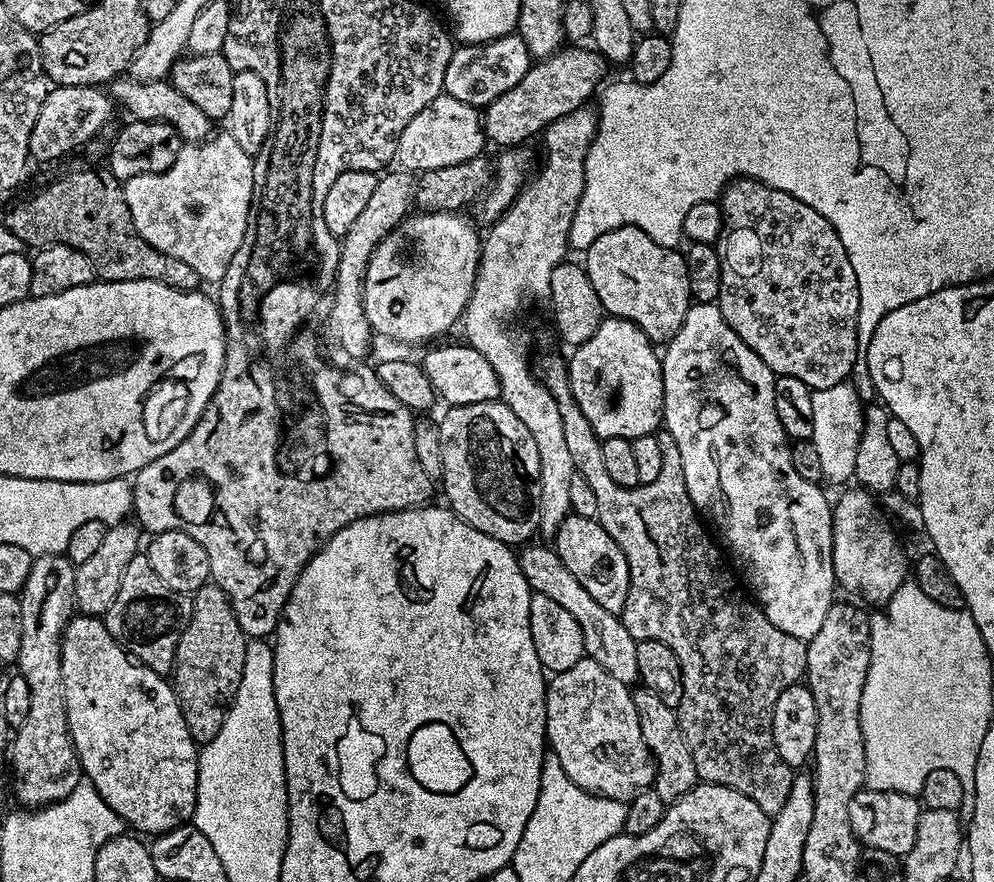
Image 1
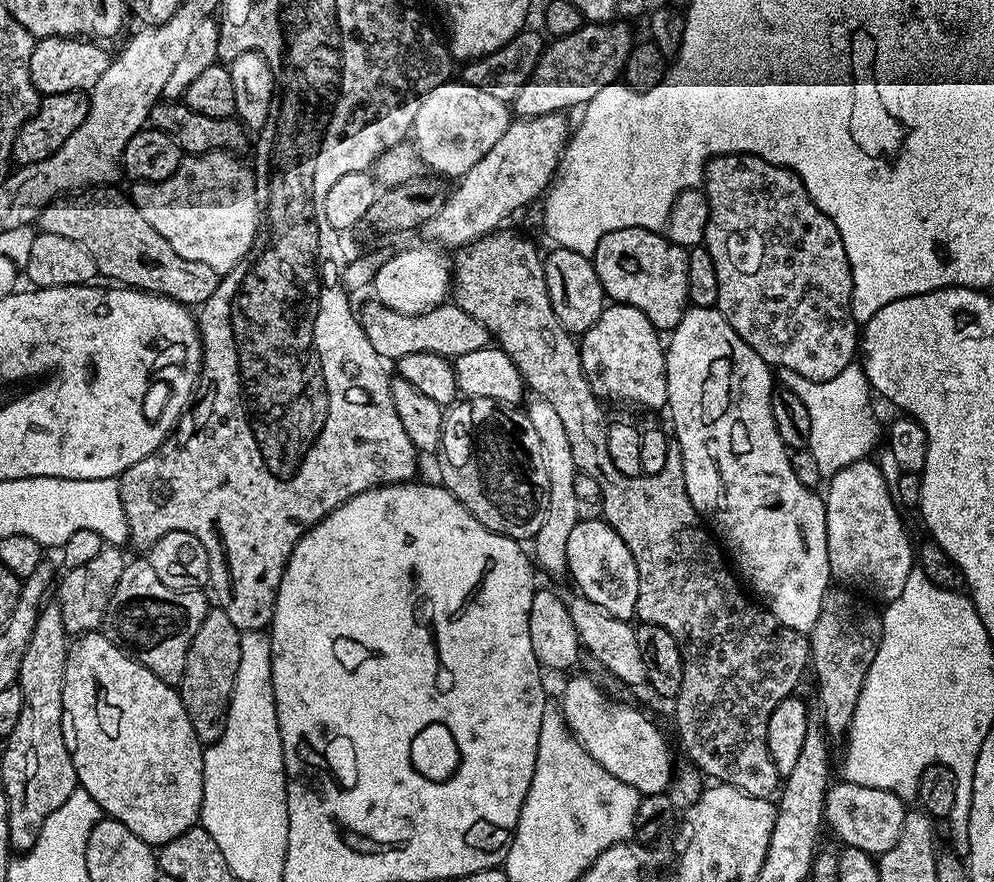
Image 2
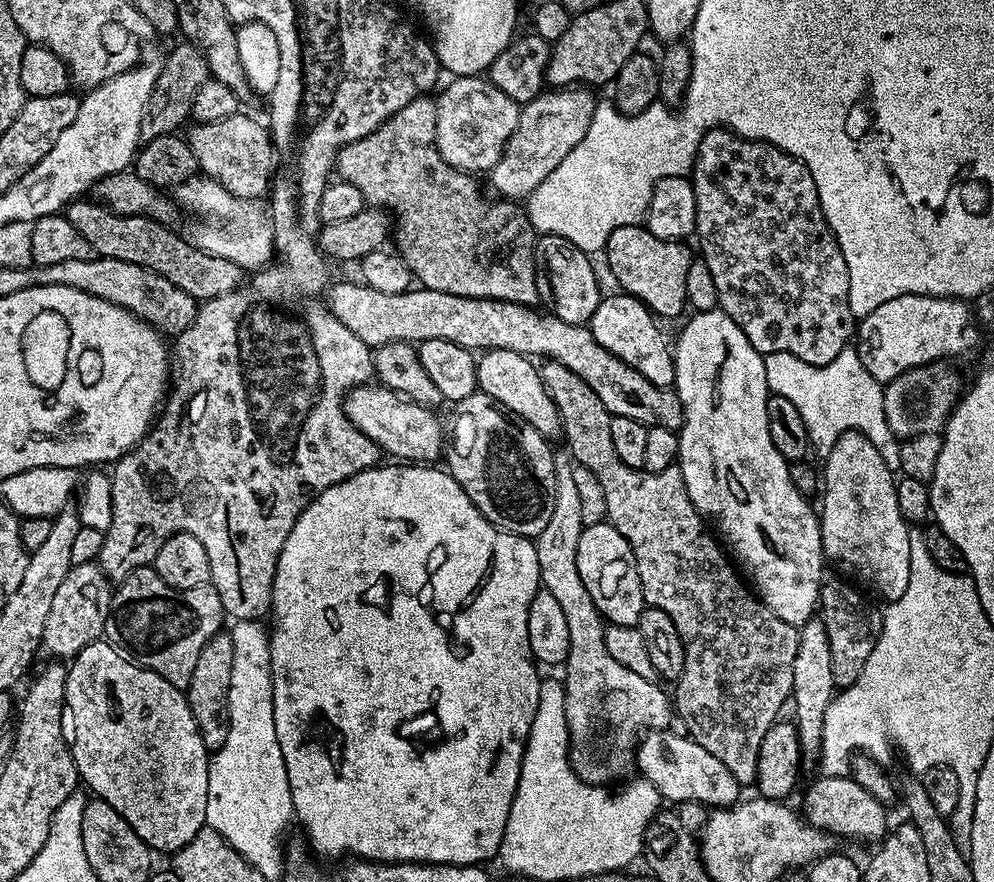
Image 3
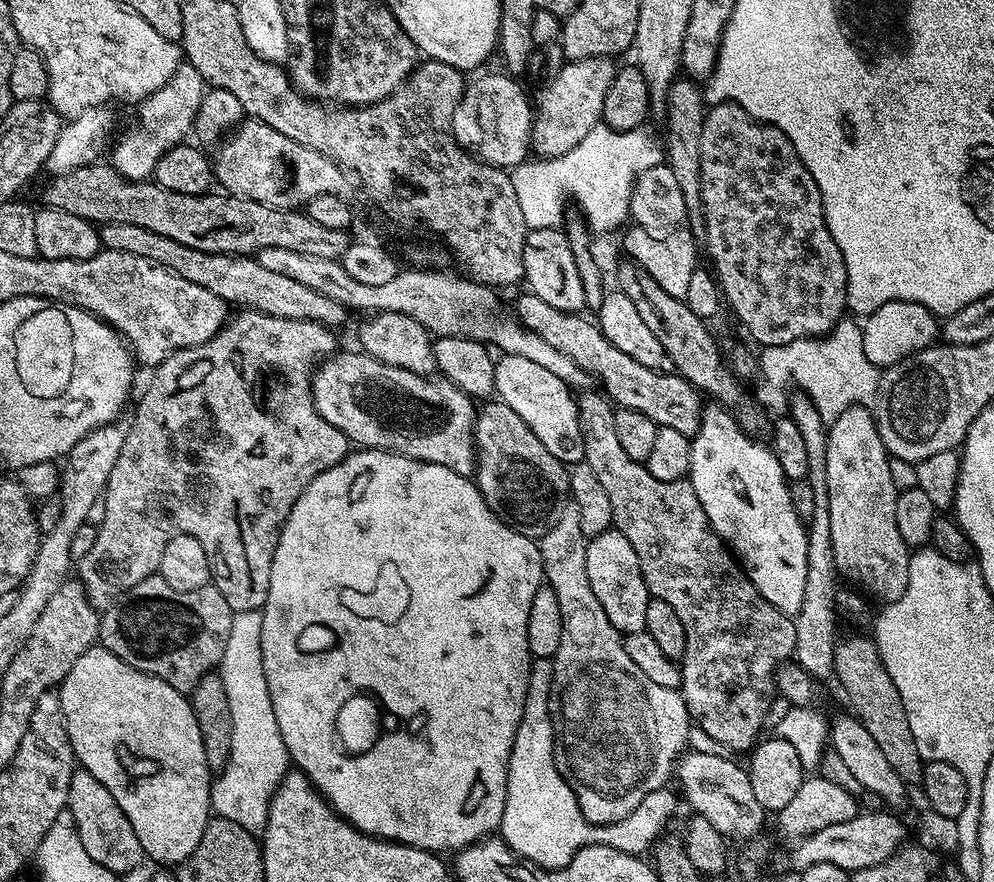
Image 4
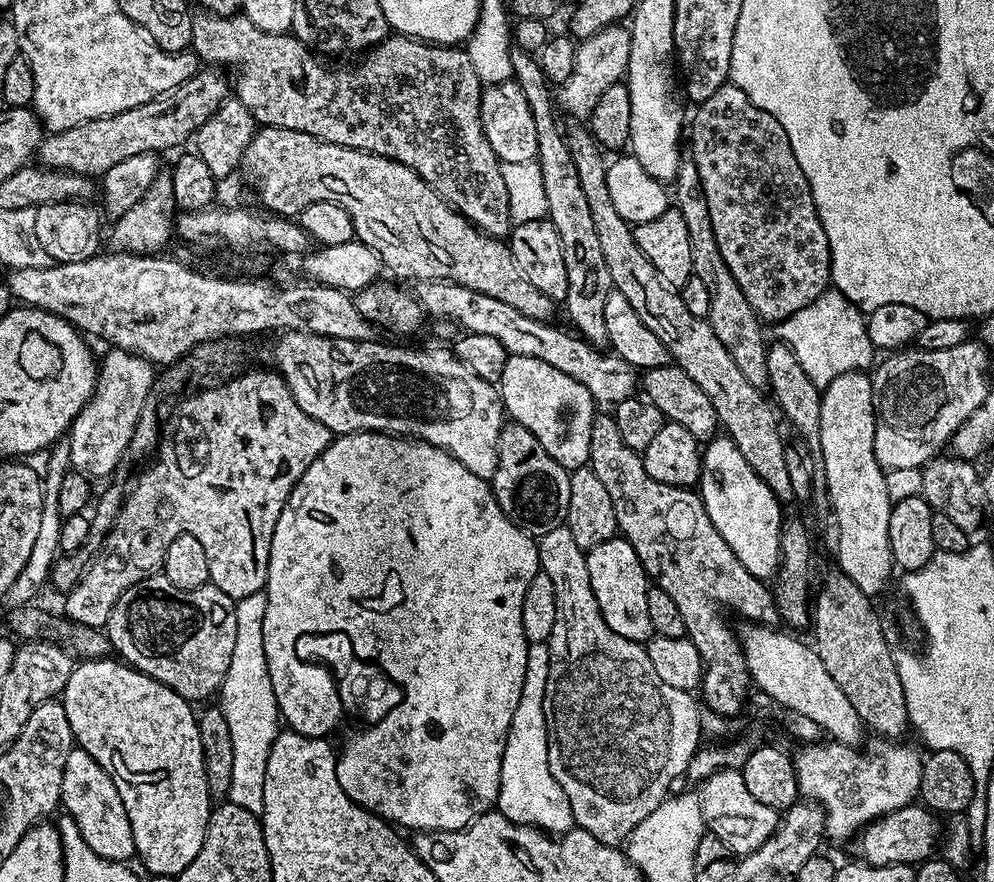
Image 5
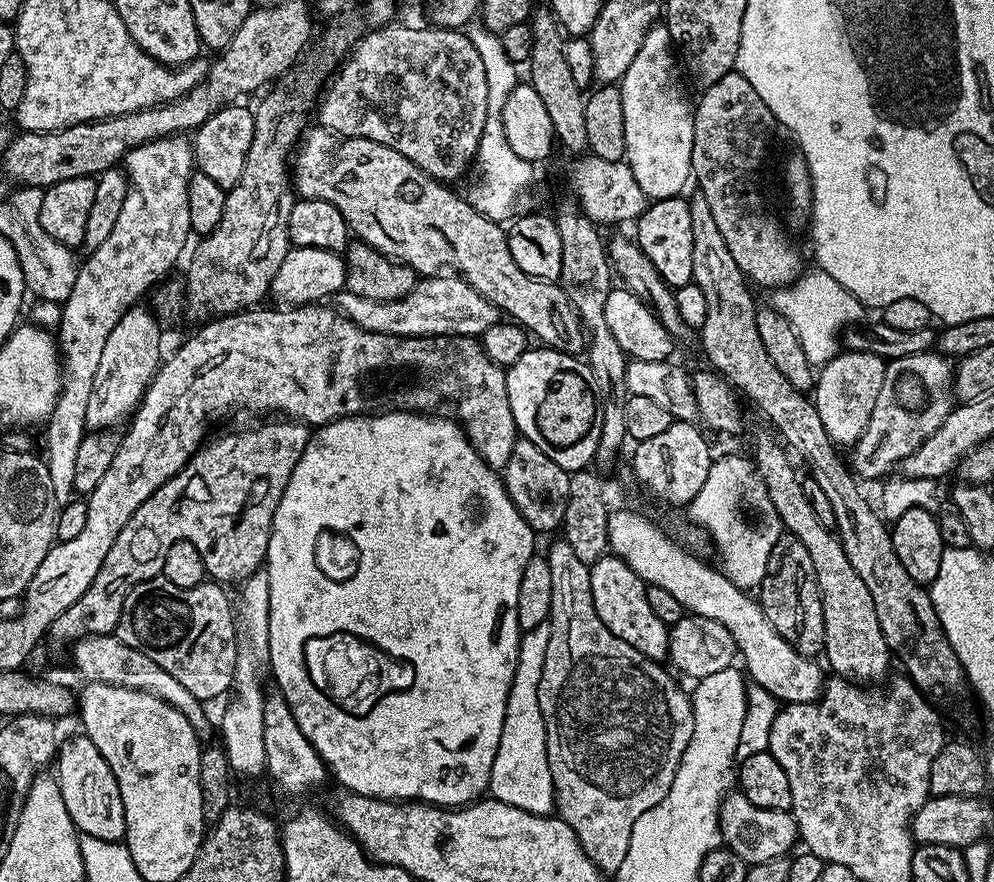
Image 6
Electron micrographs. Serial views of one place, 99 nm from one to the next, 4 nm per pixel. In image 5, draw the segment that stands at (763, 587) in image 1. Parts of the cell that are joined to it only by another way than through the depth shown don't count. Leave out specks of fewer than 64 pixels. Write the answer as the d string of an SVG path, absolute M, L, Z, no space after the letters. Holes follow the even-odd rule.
M720 434L707 441L702 452L698 491L700 501L706 506L706 514L710 514L710 522L714 522L718 534L726 538L726 546L734 550L738 562L759 580L775 577L780 567L782 504L770 486L750 470L750 462L742 458L738 446L734 446L728 435Z

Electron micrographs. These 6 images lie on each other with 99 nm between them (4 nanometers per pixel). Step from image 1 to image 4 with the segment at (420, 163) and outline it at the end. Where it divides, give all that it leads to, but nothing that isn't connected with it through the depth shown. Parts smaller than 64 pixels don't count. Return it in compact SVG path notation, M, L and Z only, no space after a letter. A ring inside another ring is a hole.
M507 74L480 76L464 89L464 97L454 110L452 132L456 141L486 164L511 170L529 159L532 142L534 104L520 89L521 81Z

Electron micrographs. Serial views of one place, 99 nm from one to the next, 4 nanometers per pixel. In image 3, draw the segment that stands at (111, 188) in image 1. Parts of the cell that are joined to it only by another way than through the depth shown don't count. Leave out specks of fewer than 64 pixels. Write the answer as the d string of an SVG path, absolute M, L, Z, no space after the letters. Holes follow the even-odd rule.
M77 198L68 205L66 215L70 226L90 242L97 257L114 258L118 262L132 262L160 274L178 290L186 290L198 302L213 300L240 287L245 279L245 269L239 268L230 258L218 258L218 254L206 254L206 250L196 247L195 243L183 240L167 224L159 224L149 216L123 216L114 214L109 208L88 198Z

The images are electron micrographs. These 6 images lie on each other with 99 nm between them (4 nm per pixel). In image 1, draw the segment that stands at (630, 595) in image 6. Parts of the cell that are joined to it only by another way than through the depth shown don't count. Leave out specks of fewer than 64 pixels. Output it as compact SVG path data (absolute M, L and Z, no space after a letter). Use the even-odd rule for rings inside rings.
M570 514L564 519L562 526L558 526L554 547L566 570L570 570L570 574L574 574L578 582L582 582L582 590L586 590L586 594L590 594L590 598L594 598L598 606L617 614L623 613L626 594L630 590L630 570L626 554L618 550L618 542L614 542L610 534L606 534L599 520Z

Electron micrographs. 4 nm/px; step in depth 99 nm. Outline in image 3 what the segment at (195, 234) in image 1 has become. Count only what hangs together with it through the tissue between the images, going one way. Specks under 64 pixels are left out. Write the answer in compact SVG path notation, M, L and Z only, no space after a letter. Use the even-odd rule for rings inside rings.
M203 174L179 184L174 190L174 199L187 215L189 212L200 219L194 243L196 247L206 250L206 254L230 258L230 262L245 270L263 269L273 259L274 237L270 217L257 201L230 194L230 190L223 188L217 180Z

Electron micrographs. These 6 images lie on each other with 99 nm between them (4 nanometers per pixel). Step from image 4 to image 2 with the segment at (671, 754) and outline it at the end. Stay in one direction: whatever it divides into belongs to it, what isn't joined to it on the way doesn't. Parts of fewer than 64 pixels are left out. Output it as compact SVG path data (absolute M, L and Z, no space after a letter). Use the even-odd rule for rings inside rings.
M539 398L530 400L527 401L529 404L526 404L526 411L542 442L542 458L546 462L546 475L550 478L550 502L546 506L546 522L542 522L542 530L538 530L538 534L531 541L530 552L541 573L544 571L552 576L563 577L568 570L566 545L574 526L580 521L574 498L574 478L577 471L570 451L570 441L558 414L550 407L550 402Z

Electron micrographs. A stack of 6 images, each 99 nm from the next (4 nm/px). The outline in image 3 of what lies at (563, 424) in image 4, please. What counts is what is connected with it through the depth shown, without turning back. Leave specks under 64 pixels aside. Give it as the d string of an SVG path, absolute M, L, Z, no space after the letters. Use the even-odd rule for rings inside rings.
M505 348L487 350L477 359L476 383L479 391L490 394L490 398L502 402L502 406L506 406L514 414L518 414L523 420L530 422L530 426L534 426L534 430L538 430L546 438L561 435L558 406L554 406L554 402L542 382L539 367L529 357Z

